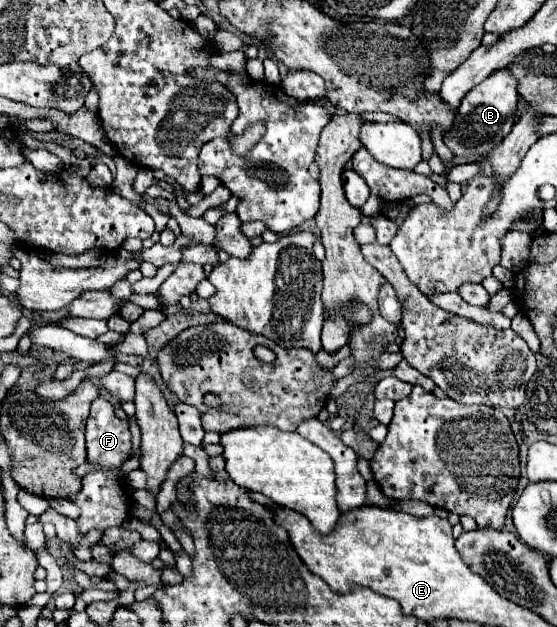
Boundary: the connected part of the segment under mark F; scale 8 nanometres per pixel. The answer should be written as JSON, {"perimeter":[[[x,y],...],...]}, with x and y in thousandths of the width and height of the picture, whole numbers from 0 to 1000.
{"perimeter":[[[183,635],[163,643],[153,694],[160,738],[181,738],[192,748],[214,748],[217,738],[235,729],[232,675],[210,668],[206,649]]]}

